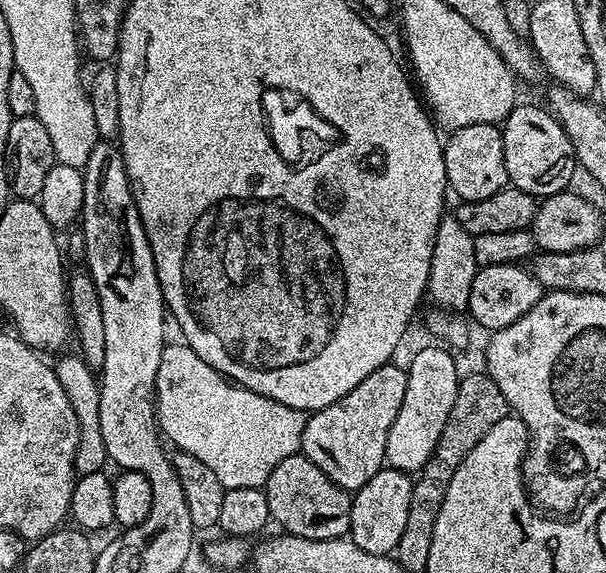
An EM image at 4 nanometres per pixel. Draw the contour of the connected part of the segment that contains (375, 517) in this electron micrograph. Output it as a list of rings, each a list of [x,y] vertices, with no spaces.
[[[384,467],[365,483],[365,487],[354,490],[351,499],[351,532],[349,540],[361,551],[369,551],[369,555],[381,555],[386,557],[394,554],[397,543],[401,543],[401,535],[405,532],[405,522],[409,520],[409,499],[411,498],[411,487],[413,481],[408,474],[399,469]]]

